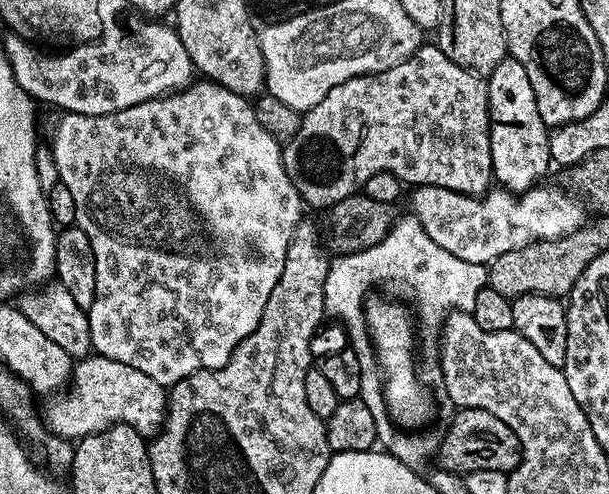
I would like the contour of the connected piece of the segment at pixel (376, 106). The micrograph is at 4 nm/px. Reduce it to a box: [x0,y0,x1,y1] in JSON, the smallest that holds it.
[282,44,493,208]

